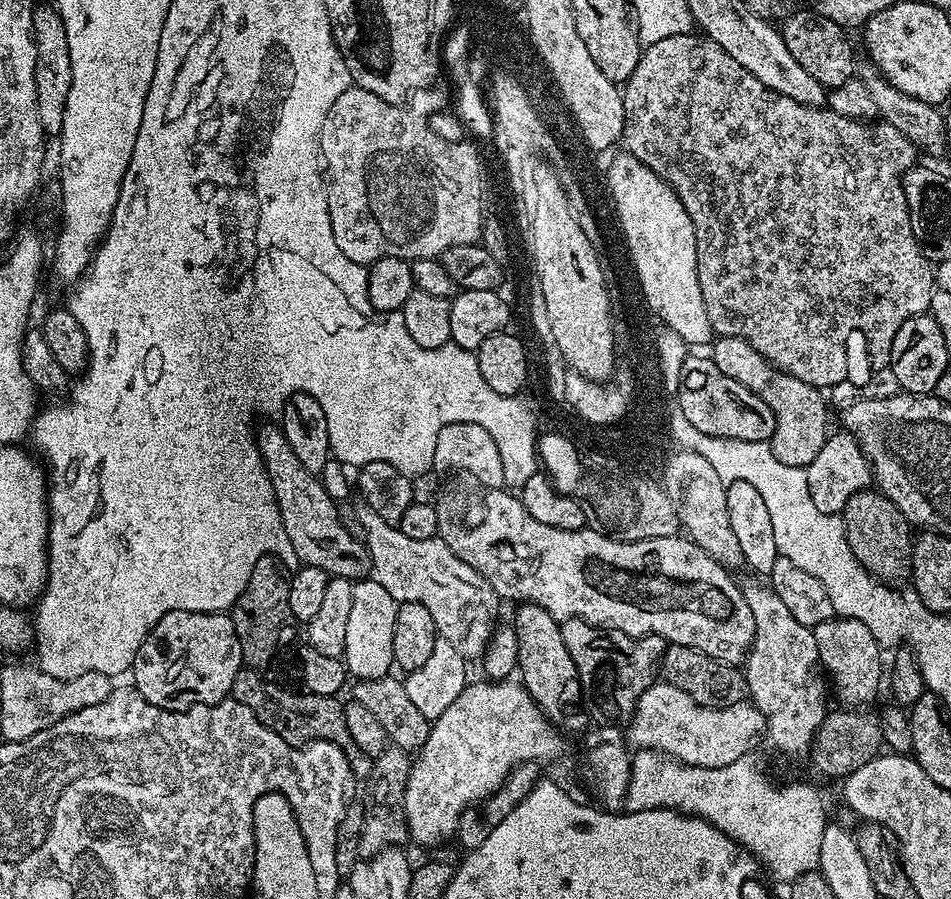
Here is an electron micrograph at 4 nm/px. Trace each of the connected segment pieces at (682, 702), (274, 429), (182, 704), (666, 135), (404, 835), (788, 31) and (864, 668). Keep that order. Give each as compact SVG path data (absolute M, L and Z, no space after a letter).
M653 682L642 698L638 698L631 724L637 749L662 752L683 764L703 768L730 766L730 762L738 762L738 758L752 756L755 748L765 743L768 730L762 710L748 700L729 708L701 706L686 690L678 690L678 686L666 682Z
M264 422L261 428L259 425L255 429L256 445L264 463L264 473L270 478L274 490L286 538L290 538L290 546L294 546L297 561L301 565L318 566L318 570L326 570L329 577L341 576L353 582L365 579L372 570L368 547L342 526L342 518L338 518L336 509L337 501L326 494L319 475L306 470L302 462L298 462L290 442L286 442L283 427L279 423L268 423L272 422Z
M167 612L157 624L152 625L148 637L142 642L130 669L131 683L146 702L171 712L186 712L199 704L216 704L231 693L234 678L245 667L242 646L234 630L231 615L222 612Z
M683 32L682 34L674 34L670 38L662 38L662 42L647 45L641 51L638 66L634 66L634 74L630 74L630 78L624 81L622 95L624 97L623 151L629 156L638 158L646 166L650 166L650 170L654 170L654 174L658 174L658 178L662 178L671 186L674 194L678 194L682 206L686 206L686 214L690 214L690 222L694 226L694 238L696 239L698 286L702 286L702 302L706 302L706 318L710 318L713 333L717 337L729 336L730 338L742 338L746 342L750 342L750 346L754 346L754 350L758 350L758 354L762 354L776 368L782 369L794 378L802 378L802 382L821 390L829 390L828 388L842 383L847 378L848 339L851 338L852 332L861 332L864 335L864 340L868 343L869 354L876 356L876 362L874 362L876 368L889 367L892 363L892 351L894 350L894 334L898 334L898 330L902 330L902 322L906 322L915 316L923 316L931 309L932 293L934 291L934 264L933 261L926 258L926 254L922 254L920 242L914 238L914 230L910 226L910 210L906 206L904 175L906 175L909 168L917 163L916 156L918 157L918 149L912 145L910 138L898 134L898 130L894 130L894 126L889 124L883 122L871 124L863 120L842 118L842 114L834 114L832 109L827 106L811 108L802 102L794 102L794 98L786 98L774 90L762 86L762 82L758 82L758 78L754 78L754 74L750 74L750 70L746 70L746 66L738 66L738 62L734 62L734 58L730 58L730 54L726 54L726 50L722 50L722 46L718 46L718 42L709 40L703 34Z
M388 747L381 756L375 757L372 766L372 797L366 800L364 809L364 825L360 839L360 860L369 860L372 856L384 852L387 848L404 846L409 843L408 822L404 799L406 798L406 782L410 778L413 757L407 752Z
M811 7L800 8L792 12L782 23L786 50L794 54L794 62L803 66L813 78L826 90L842 86L854 79L858 72L858 59L852 49L852 40L849 33L838 22L830 22L830 18L822 18Z
M832 617L820 622L812 629L818 645L821 667L827 676L833 697L838 698L843 707L862 708L872 701L884 680L882 666L882 646L877 642L870 630L858 619Z

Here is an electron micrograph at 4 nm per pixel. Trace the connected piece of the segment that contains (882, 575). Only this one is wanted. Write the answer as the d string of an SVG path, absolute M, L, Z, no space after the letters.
M865 490L854 494L850 498L850 502L846 502L842 519L844 533L850 542L850 550L870 575L881 582L900 582L896 580L907 581L909 579L912 571L914 532L908 523L908 519L902 514L902 510L898 510L898 506L894 506L894 502L890 502L890 498L886 498L884 493L879 490Z

